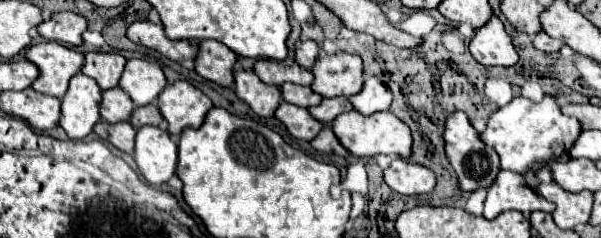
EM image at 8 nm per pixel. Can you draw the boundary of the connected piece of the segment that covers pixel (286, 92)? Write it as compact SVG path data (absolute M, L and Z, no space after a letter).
M294 83L280 85L280 93L286 103L298 105L298 107L312 107L322 101L322 97L318 93L314 93L310 87L302 87L302 85L294 85Z

